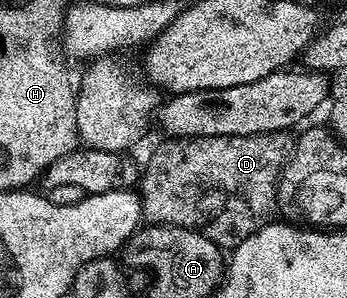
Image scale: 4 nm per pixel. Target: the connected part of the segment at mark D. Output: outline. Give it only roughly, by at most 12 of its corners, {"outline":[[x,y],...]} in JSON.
{"outline":[[286,132],[166,142],[150,224],[233,249],[278,212]]}

